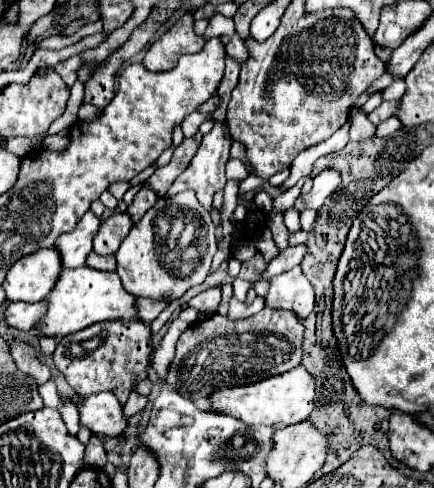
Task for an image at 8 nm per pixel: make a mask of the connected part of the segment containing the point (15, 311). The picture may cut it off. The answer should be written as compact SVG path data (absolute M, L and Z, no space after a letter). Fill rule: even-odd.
M13 302L5 310L7 324L13 328L21 330L33 330L39 326L39 320L43 320L43 312L47 310L47 302L39 304L23 304L23 302Z

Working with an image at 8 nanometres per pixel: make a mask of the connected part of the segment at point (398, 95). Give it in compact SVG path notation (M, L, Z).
M402 82L393 83L383 91L384 101L394 101L401 99L405 93L405 85Z

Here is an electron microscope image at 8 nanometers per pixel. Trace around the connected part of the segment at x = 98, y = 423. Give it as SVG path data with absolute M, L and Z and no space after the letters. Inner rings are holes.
M101 392L83 398L79 414L81 424L87 426L93 434L119 438L127 430L127 418L123 414L123 406L119 404L113 392Z

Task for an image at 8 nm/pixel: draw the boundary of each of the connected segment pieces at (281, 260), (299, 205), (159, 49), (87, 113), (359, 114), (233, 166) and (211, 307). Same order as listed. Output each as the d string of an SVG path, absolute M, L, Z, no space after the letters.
M297 244L297 246L287 248L285 252L277 254L277 256L269 262L269 266L267 266L267 270L265 270L265 276L267 276L267 278L273 278L273 276L277 276L277 274L281 274L281 272L287 272L287 270L299 266L299 264L303 262L305 254L307 254L307 246L305 246L305 244Z
M325 168L321 170L321 174L317 174L313 178L313 188L307 196L297 198L295 200L295 208L297 210L305 210L305 208L313 208L317 210L319 206L323 206L323 202L341 186L341 174L333 168Z
M179 14L173 24L147 48L143 66L151 72L175 68L181 54L195 54L205 46L205 40L193 32L193 14Z
M83 104L83 106L79 108L79 112L77 112L77 118L79 118L79 120L83 120L83 122L85 122L85 120L93 120L93 118L97 120L97 118L99 118L99 114L101 114L101 110L99 110L97 106Z
M353 108L351 110L351 140L365 140L367 136L373 134L373 124L367 118L367 114L363 112L363 108Z
M231 158L227 162L227 178L237 178L237 180L245 180L247 178L247 170L245 170L245 166L243 166L241 160Z
M209 288L189 300L188 305L199 312L215 312L219 308L219 302L221 302L221 288Z

